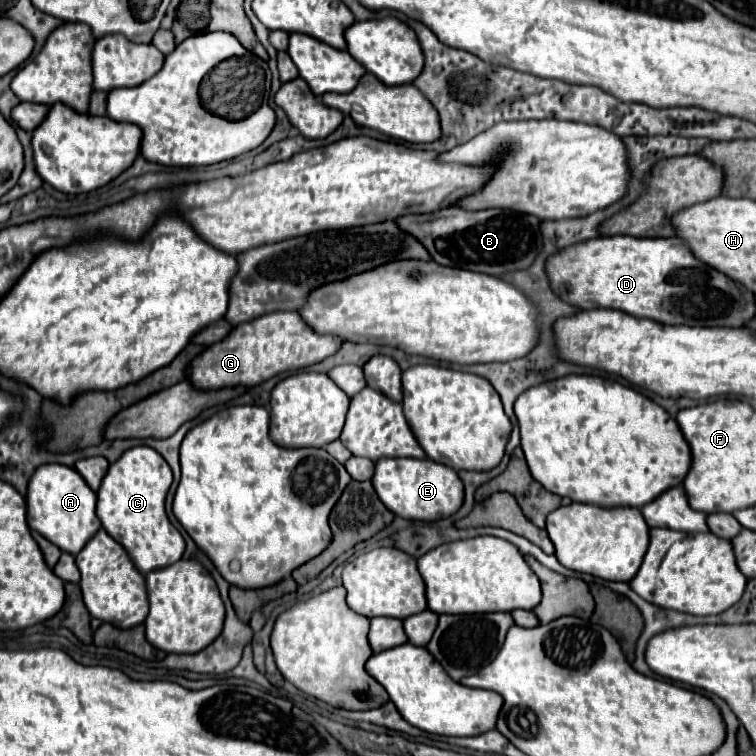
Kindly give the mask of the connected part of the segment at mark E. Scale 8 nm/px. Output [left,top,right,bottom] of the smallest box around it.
[371,458,463,520]

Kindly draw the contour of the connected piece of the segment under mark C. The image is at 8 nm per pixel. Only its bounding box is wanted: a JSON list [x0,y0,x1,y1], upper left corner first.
[97,446,185,574]

